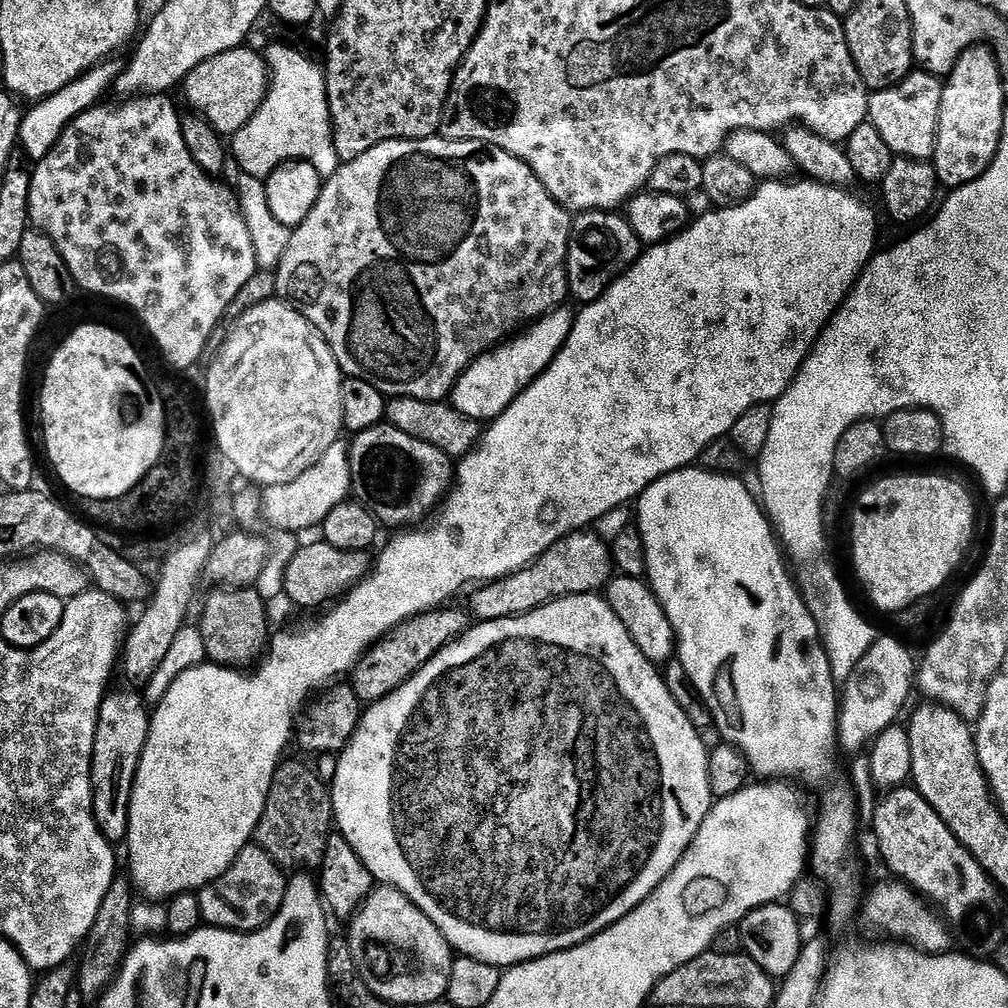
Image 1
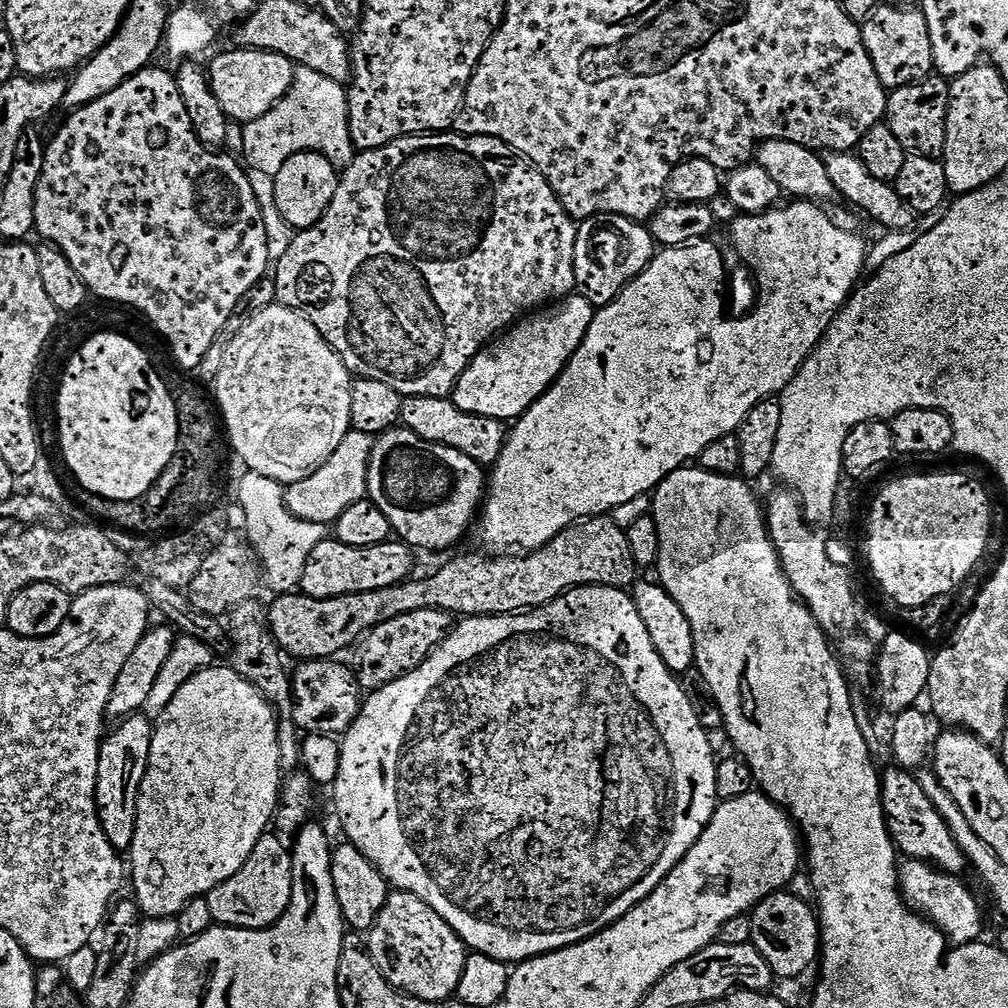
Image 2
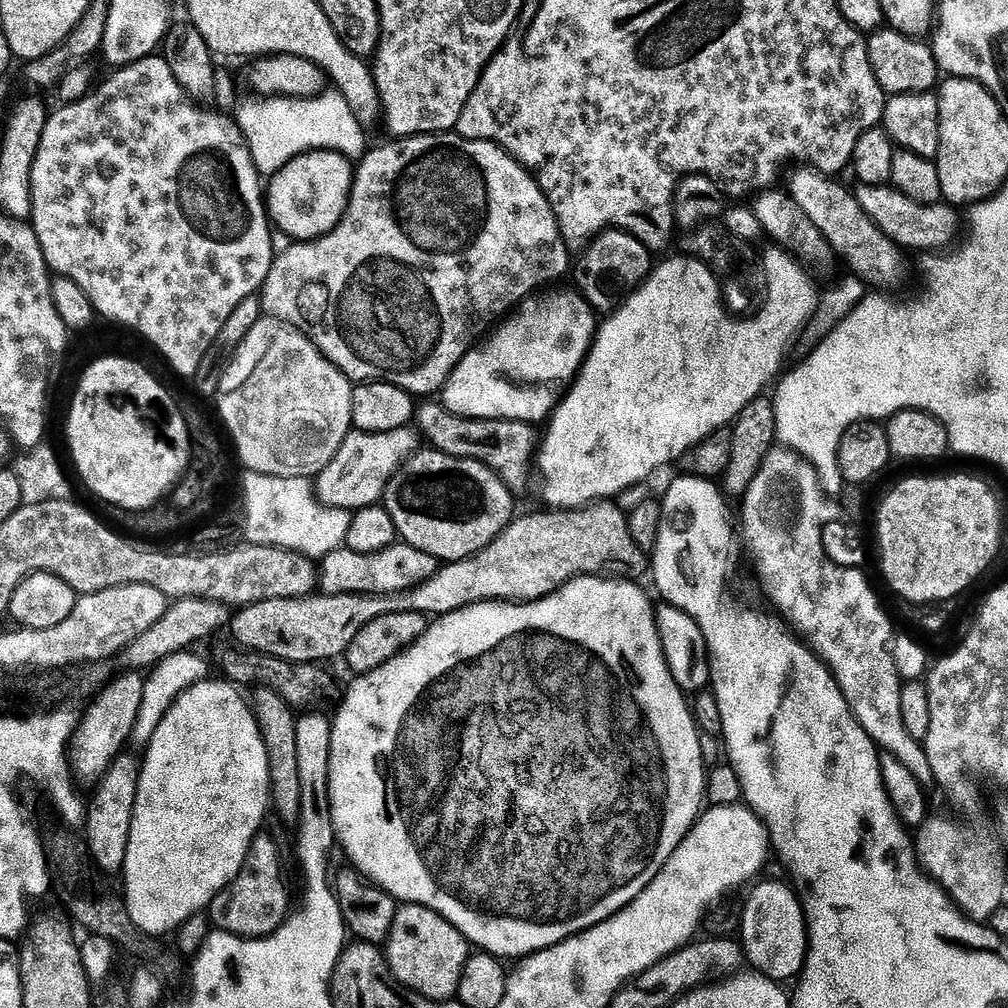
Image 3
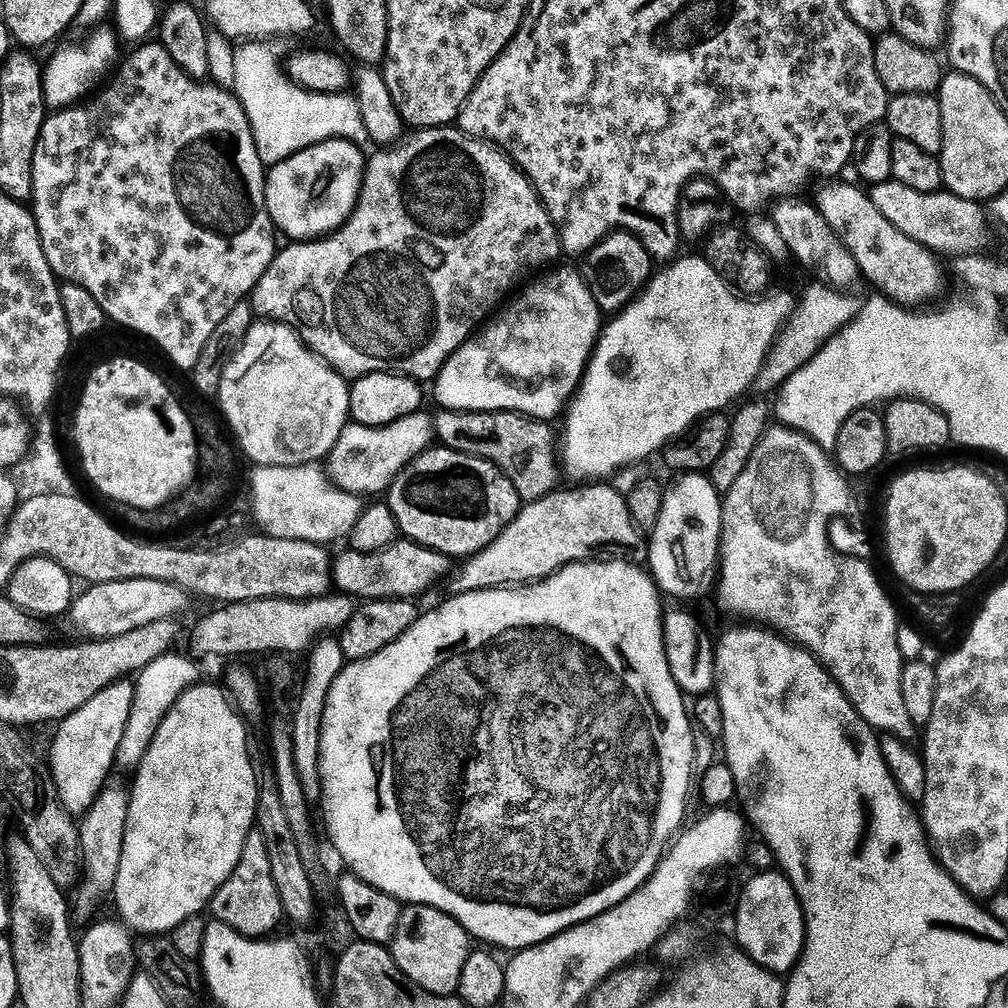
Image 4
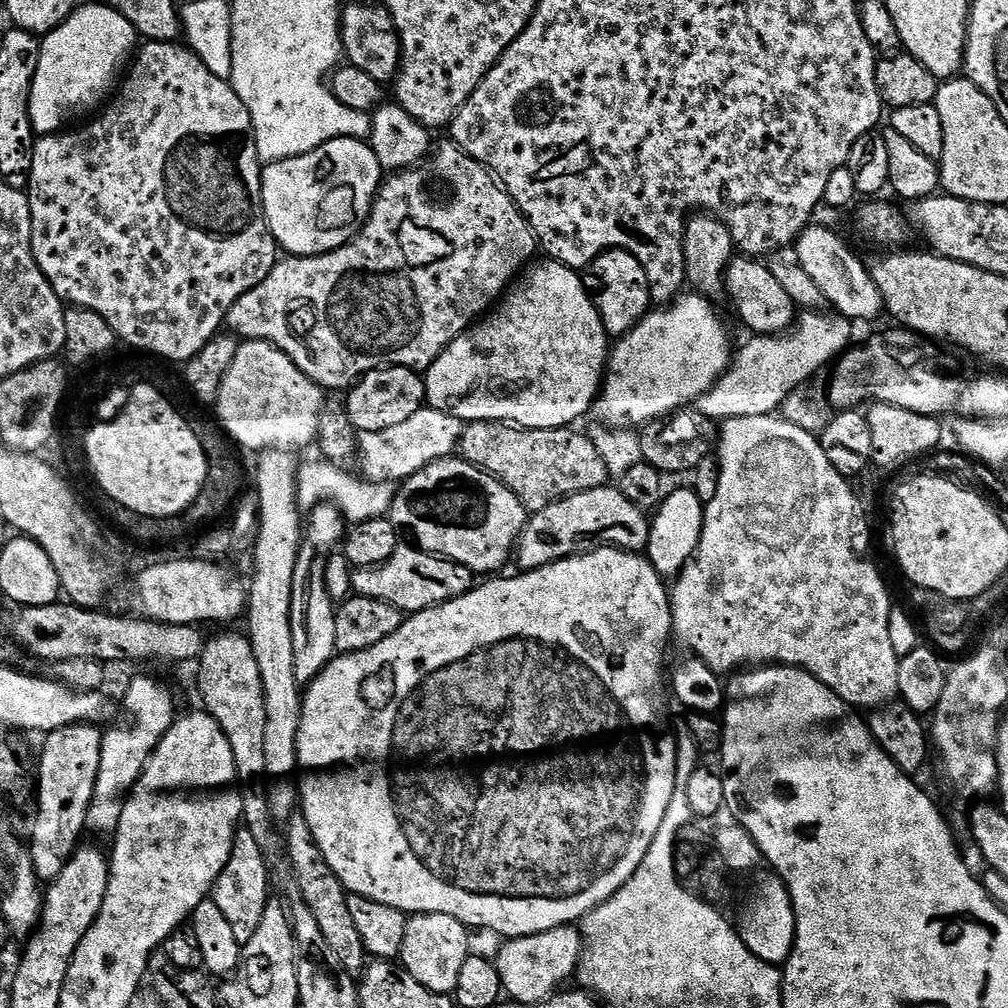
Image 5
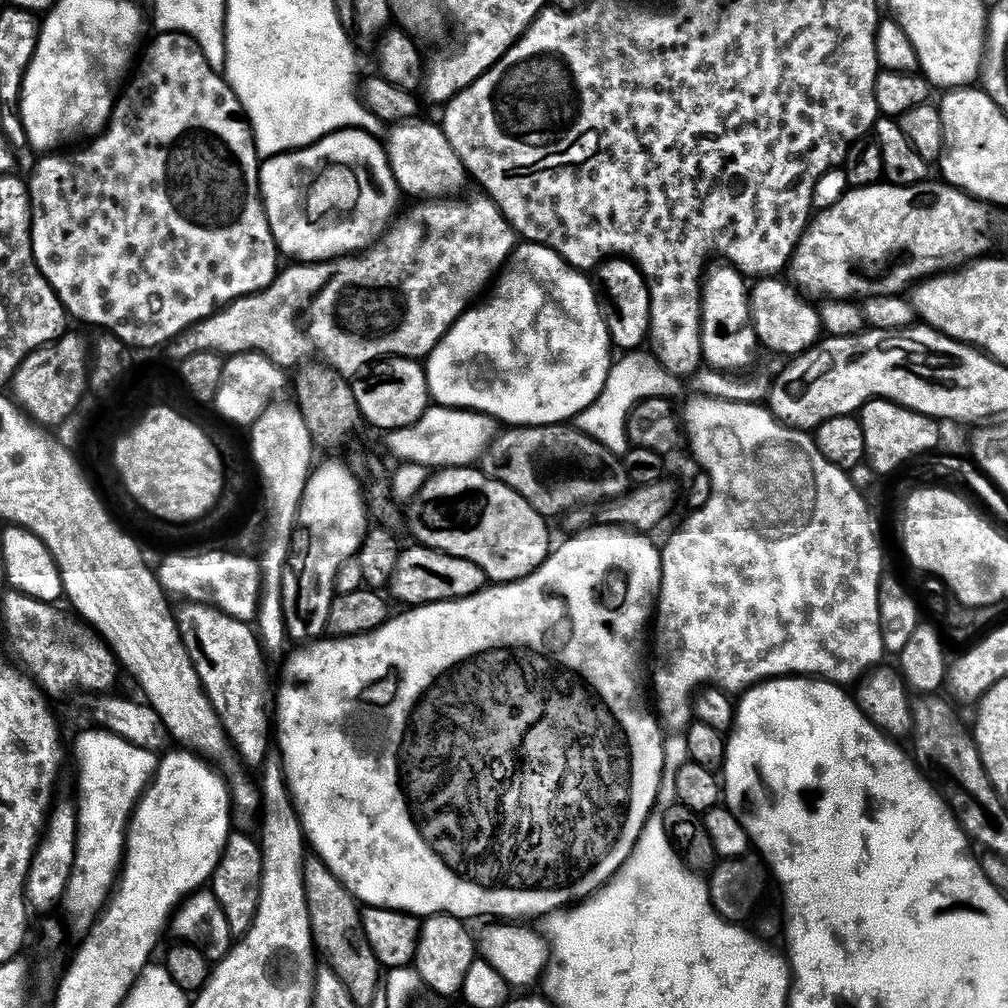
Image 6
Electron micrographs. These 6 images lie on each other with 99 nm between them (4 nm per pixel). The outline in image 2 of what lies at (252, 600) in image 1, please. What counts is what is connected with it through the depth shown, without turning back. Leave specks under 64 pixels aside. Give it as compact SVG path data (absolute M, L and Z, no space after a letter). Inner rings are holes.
M250 599L244 604L239 604L231 609L232 615L232 660L230 667L239 676L249 680L254 687L260 689L273 709L291 709L293 705L292 681L287 675L276 676L280 672L280 656L282 650L275 644L271 632L267 630L264 621L265 605L256 604L255 599Z

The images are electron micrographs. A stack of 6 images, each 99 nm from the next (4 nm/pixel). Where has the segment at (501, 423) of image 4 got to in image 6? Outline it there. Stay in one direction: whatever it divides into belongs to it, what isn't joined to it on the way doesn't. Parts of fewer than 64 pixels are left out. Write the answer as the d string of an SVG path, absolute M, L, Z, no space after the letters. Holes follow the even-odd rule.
M546 424L543 426L512 426L507 430L501 431L484 451L482 457L482 470L490 478L494 478L498 482L502 482L506 486L510 486L510 490L514 490L518 494L522 494L522 498L526 498L526 502L530 502L530 506L534 506L534 510L538 510L538 514L545 518L553 518L559 512L565 514L571 513L573 510L579 509L581 506L588 506L584 504L597 505L599 502L607 502L609 500L616 500L617 497L625 495L629 491L630 481L628 479L628 472L624 469L624 461L621 457L615 456L610 450L606 450L606 446L602 446L594 438L590 438L579 428L575 426L557 426L554 424Z

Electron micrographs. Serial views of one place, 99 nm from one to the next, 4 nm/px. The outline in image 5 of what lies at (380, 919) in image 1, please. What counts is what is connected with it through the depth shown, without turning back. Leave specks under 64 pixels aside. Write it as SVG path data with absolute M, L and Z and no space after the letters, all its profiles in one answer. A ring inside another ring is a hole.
M422 912L409 919L404 946L400 951L402 966L422 986L432 992L455 993L462 966L470 955L468 949L469 929L458 918L441 912Z

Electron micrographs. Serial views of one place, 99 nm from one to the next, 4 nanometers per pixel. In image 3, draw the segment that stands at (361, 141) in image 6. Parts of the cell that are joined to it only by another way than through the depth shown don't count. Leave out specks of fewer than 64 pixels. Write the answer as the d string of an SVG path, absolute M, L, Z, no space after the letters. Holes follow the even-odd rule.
M305 152L302 156L295 156L284 168L279 168L276 175L266 184L266 207L271 223L280 228L296 242L315 240L318 236L327 236L331 228L336 226L348 208L348 195L352 193L352 178L354 175L353 161L340 152Z

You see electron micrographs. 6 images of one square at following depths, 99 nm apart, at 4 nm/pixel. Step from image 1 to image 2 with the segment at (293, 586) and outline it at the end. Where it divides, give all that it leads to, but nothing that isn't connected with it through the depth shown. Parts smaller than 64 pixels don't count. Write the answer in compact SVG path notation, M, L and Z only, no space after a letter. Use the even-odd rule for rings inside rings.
M327 538L315 546L306 559L298 588L303 595L319 600L382 590L403 584L413 575L412 556L413 549L403 542L389 542L378 546L346 546L340 540Z

